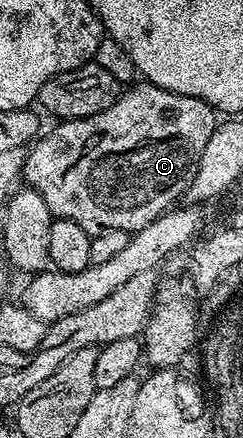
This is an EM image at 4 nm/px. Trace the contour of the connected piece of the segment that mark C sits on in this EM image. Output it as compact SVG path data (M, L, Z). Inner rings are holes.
M147 81L141 84L141 87L129 86L110 109L104 109L94 117L57 122L57 127L48 136L45 134L31 144L28 160L24 159L22 163L22 179L29 188L43 196L55 218L74 221L89 233L135 233L165 211L175 208L181 202L179 199L187 196L196 176L196 166L206 149L206 141L210 141L216 132L217 108L201 99L155 87ZM48 151L56 151L56 156L48 155ZM52 166L56 166L56 171L40 168Z

